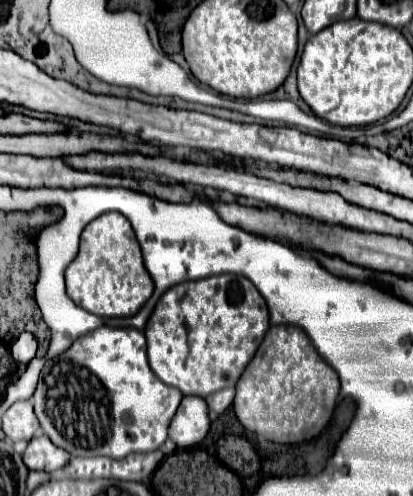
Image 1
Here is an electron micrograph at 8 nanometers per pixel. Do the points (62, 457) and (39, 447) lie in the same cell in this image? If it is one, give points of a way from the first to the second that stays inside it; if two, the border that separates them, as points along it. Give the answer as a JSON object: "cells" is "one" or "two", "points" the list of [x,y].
{"cells":"one","points":[[58,457],[49,451]]}

